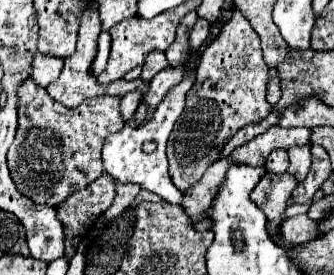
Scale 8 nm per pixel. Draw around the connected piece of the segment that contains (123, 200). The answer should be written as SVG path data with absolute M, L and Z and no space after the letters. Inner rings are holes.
M116 183L116 199L110 205L110 209L104 213L106 221L118 217L126 207L130 207L130 203L138 197L140 191L142 191L140 185L120 185L120 183Z

